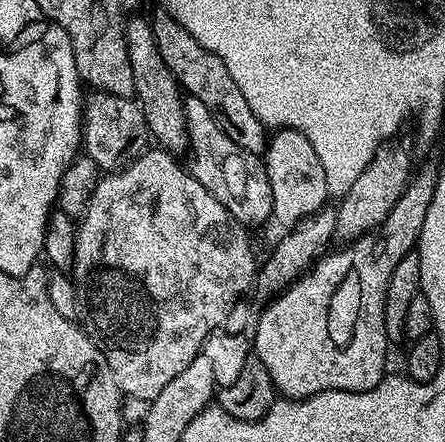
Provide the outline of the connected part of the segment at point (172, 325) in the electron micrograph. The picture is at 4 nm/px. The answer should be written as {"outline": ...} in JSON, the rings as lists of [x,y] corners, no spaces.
{"outline":[[[149,148],[134,158],[130,166],[98,177],[97,187],[87,204],[85,215],[75,226],[77,239],[71,277],[77,285],[83,329],[103,352],[107,364],[111,364],[111,372],[115,372],[115,384],[119,384],[122,395],[126,399],[138,398],[142,404],[152,402],[155,396],[159,396],[159,392],[163,392],[166,384],[171,384],[171,380],[175,380],[175,376],[179,376],[179,372],[183,372],[183,368],[187,368],[187,364],[191,364],[191,360],[202,353],[204,346],[201,345],[208,340],[209,333],[224,327],[229,313],[242,301],[244,294],[241,293],[252,282],[254,285],[259,270],[258,259],[253,259],[253,242],[249,239],[250,231],[245,223],[231,216],[231,212],[227,212],[227,208],[223,208],[223,204],[219,204],[219,200],[215,200],[215,196],[211,196],[211,192],[207,192],[207,188],[203,188],[203,184],[199,184],[199,180],[195,180],[195,176],[177,161],[167,150]]]}

